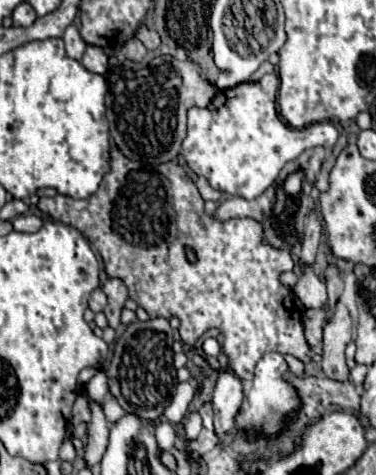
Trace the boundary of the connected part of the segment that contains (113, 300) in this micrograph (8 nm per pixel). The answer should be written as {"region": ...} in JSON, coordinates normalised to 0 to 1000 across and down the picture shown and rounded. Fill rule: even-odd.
{"region":[[[290,587],[269,608],[290,629],[290,638],[285,638],[274,659],[285,663],[290,688],[306,693],[316,684],[316,663],[322,663],[322,651],[332,642],[332,629],[338,629],[338,604],[316,587]]]}

